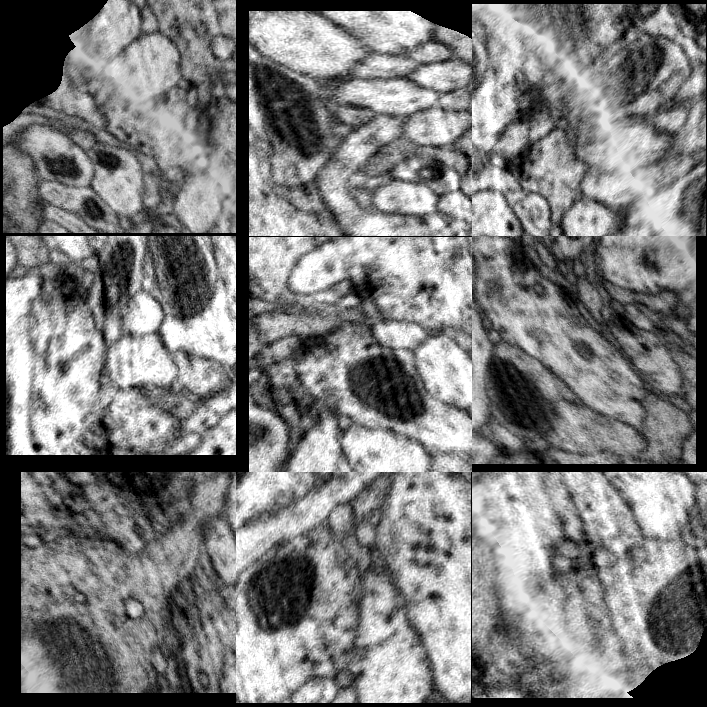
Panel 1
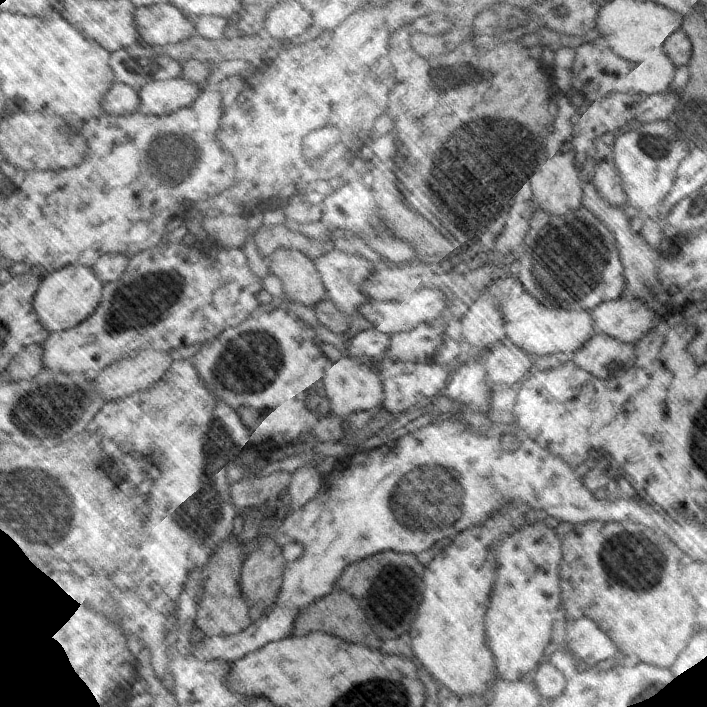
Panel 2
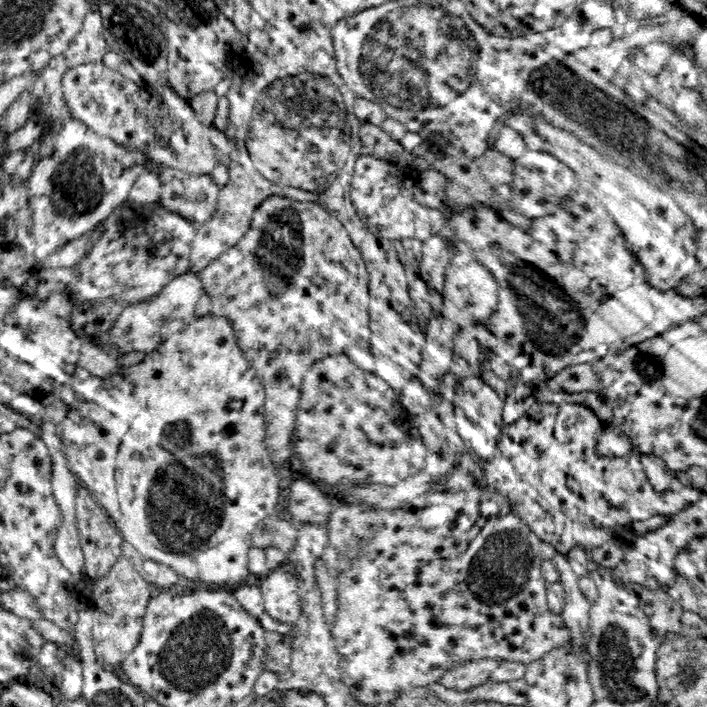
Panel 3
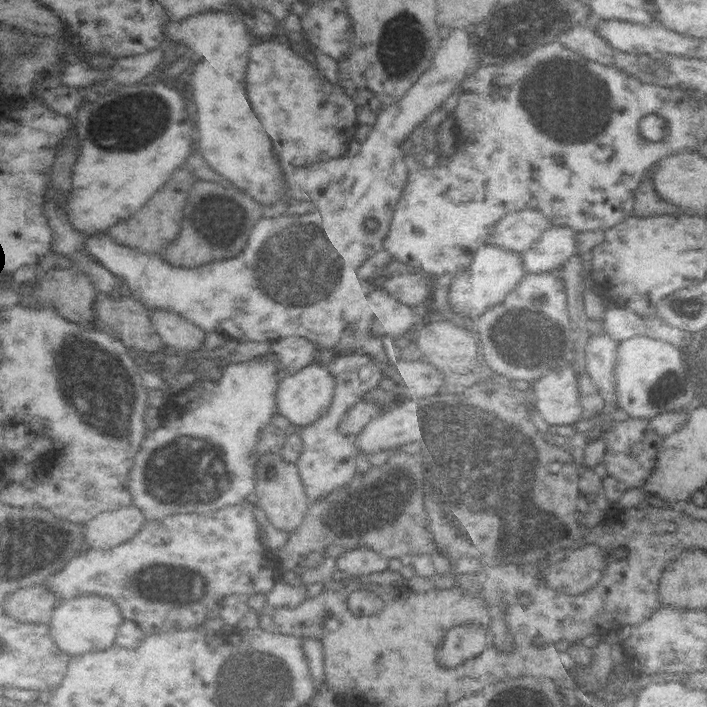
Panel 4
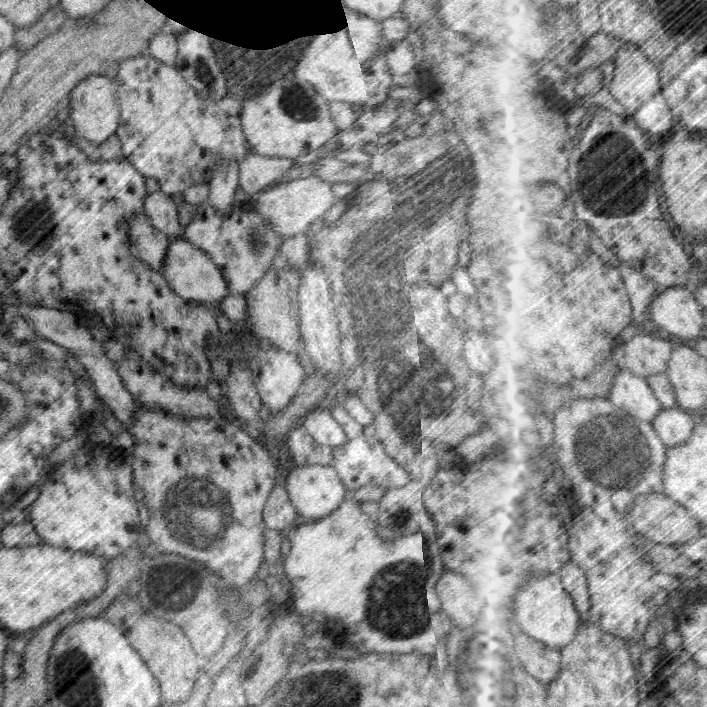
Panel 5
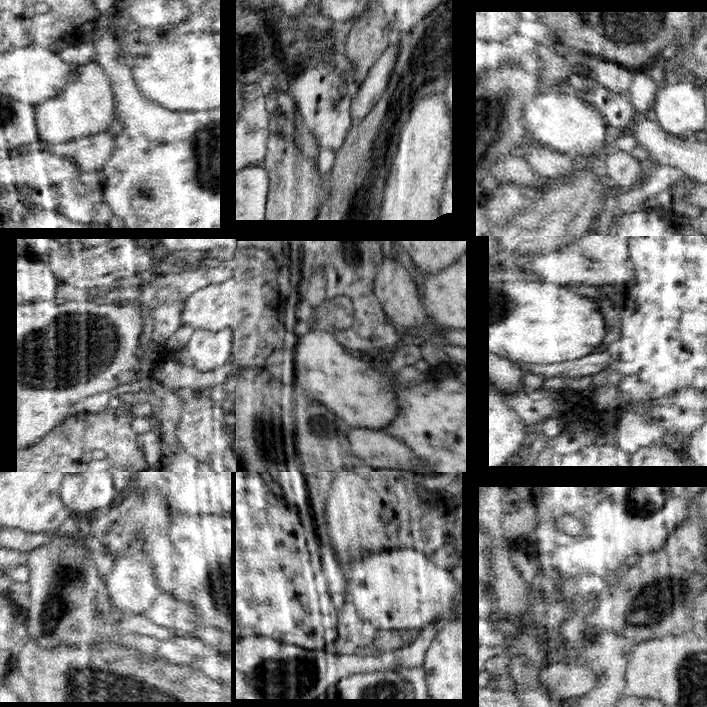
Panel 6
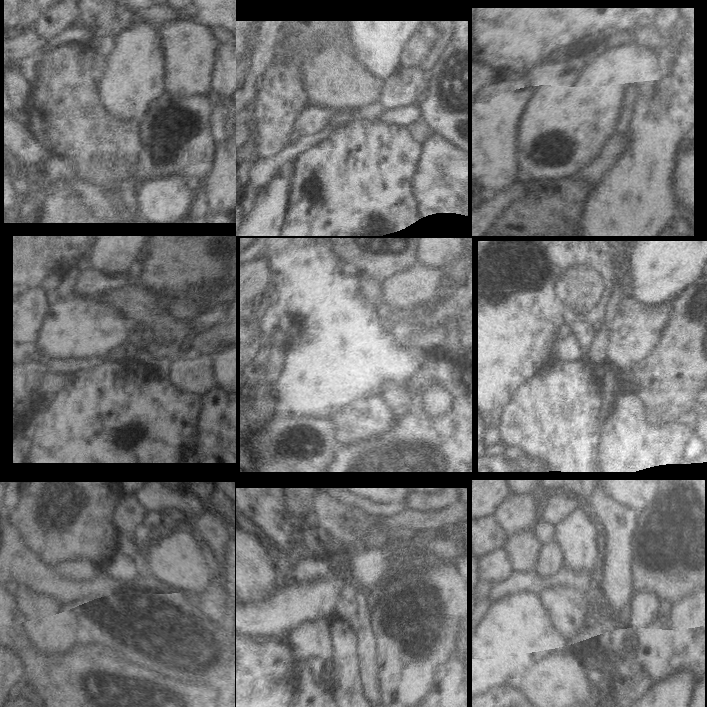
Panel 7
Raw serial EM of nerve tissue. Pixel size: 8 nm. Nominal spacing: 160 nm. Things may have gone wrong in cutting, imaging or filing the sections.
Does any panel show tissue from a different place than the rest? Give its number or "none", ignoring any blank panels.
3

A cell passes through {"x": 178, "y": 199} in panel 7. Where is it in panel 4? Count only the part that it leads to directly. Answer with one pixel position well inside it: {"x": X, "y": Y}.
{"x": 392, "y": 320}

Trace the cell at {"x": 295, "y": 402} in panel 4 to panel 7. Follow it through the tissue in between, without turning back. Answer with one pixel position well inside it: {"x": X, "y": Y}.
{"x": 179, "y": 564}

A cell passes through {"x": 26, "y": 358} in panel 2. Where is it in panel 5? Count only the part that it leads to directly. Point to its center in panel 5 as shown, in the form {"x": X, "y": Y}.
{"x": 542, "y": 662}

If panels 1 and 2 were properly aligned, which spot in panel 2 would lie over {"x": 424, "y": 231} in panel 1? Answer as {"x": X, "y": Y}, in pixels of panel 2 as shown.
{"x": 127, "y": 134}

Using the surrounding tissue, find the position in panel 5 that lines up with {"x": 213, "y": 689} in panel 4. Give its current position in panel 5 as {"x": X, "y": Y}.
{"x": 618, "y": 489}

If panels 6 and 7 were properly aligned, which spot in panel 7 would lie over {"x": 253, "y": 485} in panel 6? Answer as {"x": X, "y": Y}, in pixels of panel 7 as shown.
{"x": 285, "y": 165}

